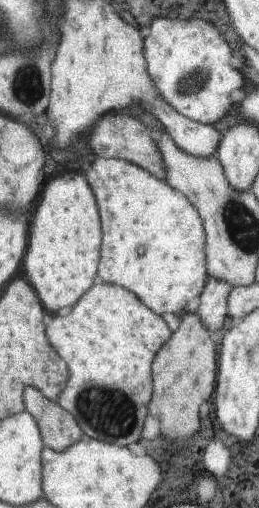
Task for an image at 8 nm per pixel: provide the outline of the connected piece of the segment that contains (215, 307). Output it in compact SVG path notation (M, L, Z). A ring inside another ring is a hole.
M210 277L201 292L196 314L209 331L218 332L227 316L227 298L231 286L225 280Z

